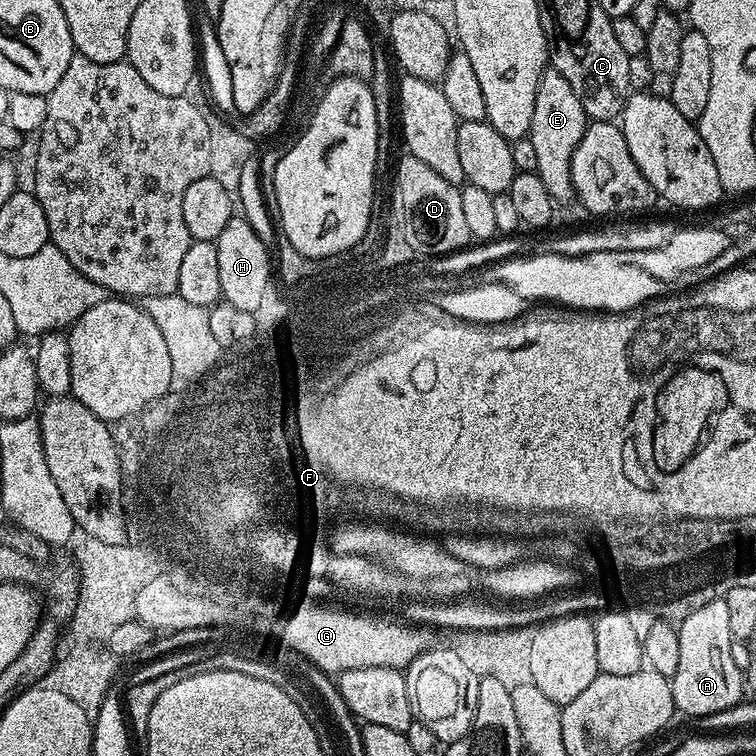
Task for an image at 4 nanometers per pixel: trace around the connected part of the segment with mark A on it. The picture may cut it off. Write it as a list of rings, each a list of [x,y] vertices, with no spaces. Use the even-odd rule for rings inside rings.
[[[722,598],[706,602],[679,624],[678,670],[670,677],[677,713],[685,712],[690,718],[717,714],[745,699],[744,674],[734,663],[732,641],[729,607]]]

